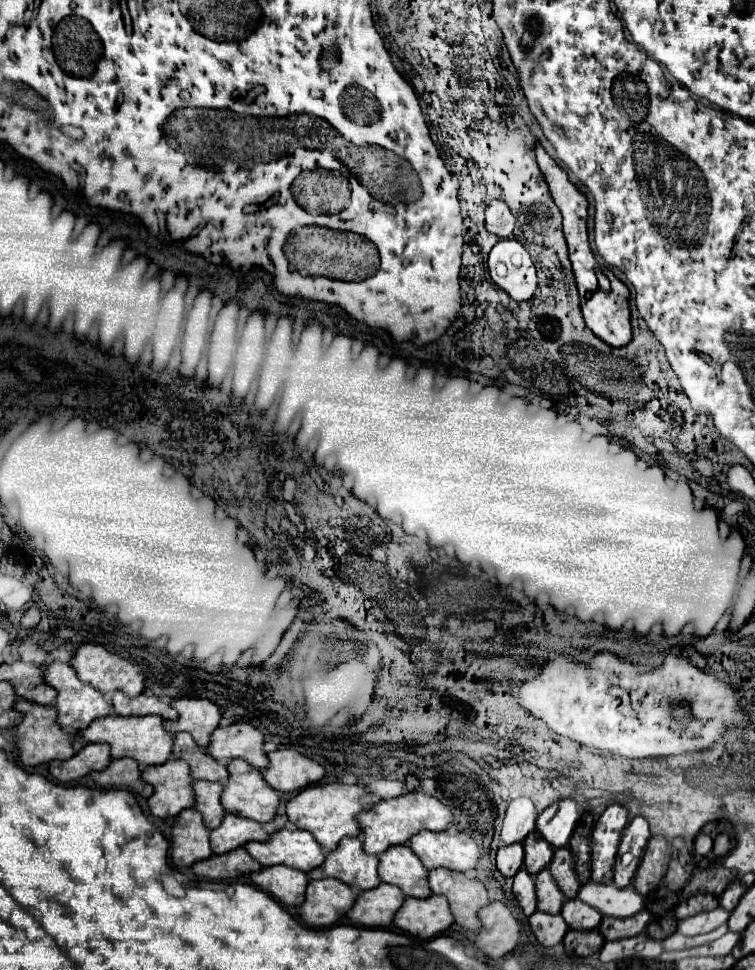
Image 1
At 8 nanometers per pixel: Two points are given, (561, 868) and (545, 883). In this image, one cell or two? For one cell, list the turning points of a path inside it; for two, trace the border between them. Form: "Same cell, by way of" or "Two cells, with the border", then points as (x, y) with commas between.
Two cells, with the border (548, 867), (550, 868), (550, 871), (552, 872), (554, 879), (556, 879), (558, 887), (562, 889), (562, 893), (564, 893), (566, 899)

